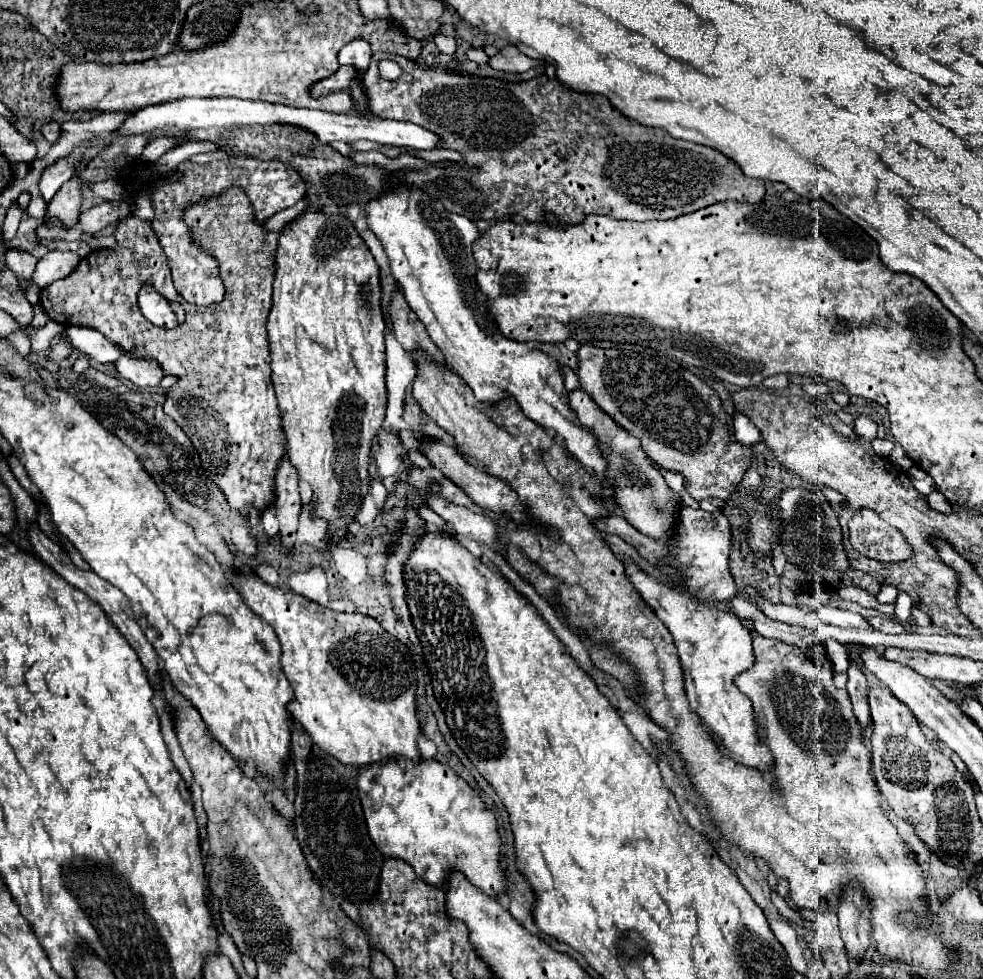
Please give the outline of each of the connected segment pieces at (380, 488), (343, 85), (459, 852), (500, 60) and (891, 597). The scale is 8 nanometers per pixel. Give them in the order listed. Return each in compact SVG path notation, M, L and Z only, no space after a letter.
M371 479L370 484L370 493L373 495L373 498L375 500L376 508L378 514L381 513L381 510L383 508L384 502L387 498L387 490L382 484L381 481L376 481L375 479Z
M341 66L333 76L317 82L311 92L313 96L325 96L325 94L331 94L331 92L341 92L341 90L349 90L349 82L351 78L355 76L357 72L351 68L351 66Z
M395 758L369 764L357 770L357 788L369 836L385 856L405 860L421 880L439 888L445 888L447 876L453 870L463 872L473 886L481 888L493 898L507 888L505 874L499 866L501 840L495 816L485 808L477 792L447 764L429 758L421 758L419 762L413 762L409 758Z
M505 46L503 50L499 50L497 56L493 56L489 60L489 64L491 64L493 70L499 70L499 72L521 74L521 72L527 72L529 68L533 68L535 60L527 58L525 54L521 54L515 46Z
M881 586L879 594L877 594L877 602L879 604L893 604L897 598L897 588L893 586Z

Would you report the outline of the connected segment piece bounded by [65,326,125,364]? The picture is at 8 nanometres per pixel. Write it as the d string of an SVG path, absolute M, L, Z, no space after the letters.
M67 326L65 336L71 340L71 344L77 352L87 354L101 364L115 364L125 354L119 346L113 346L109 342L109 338L105 338L101 332L97 332L93 328Z

